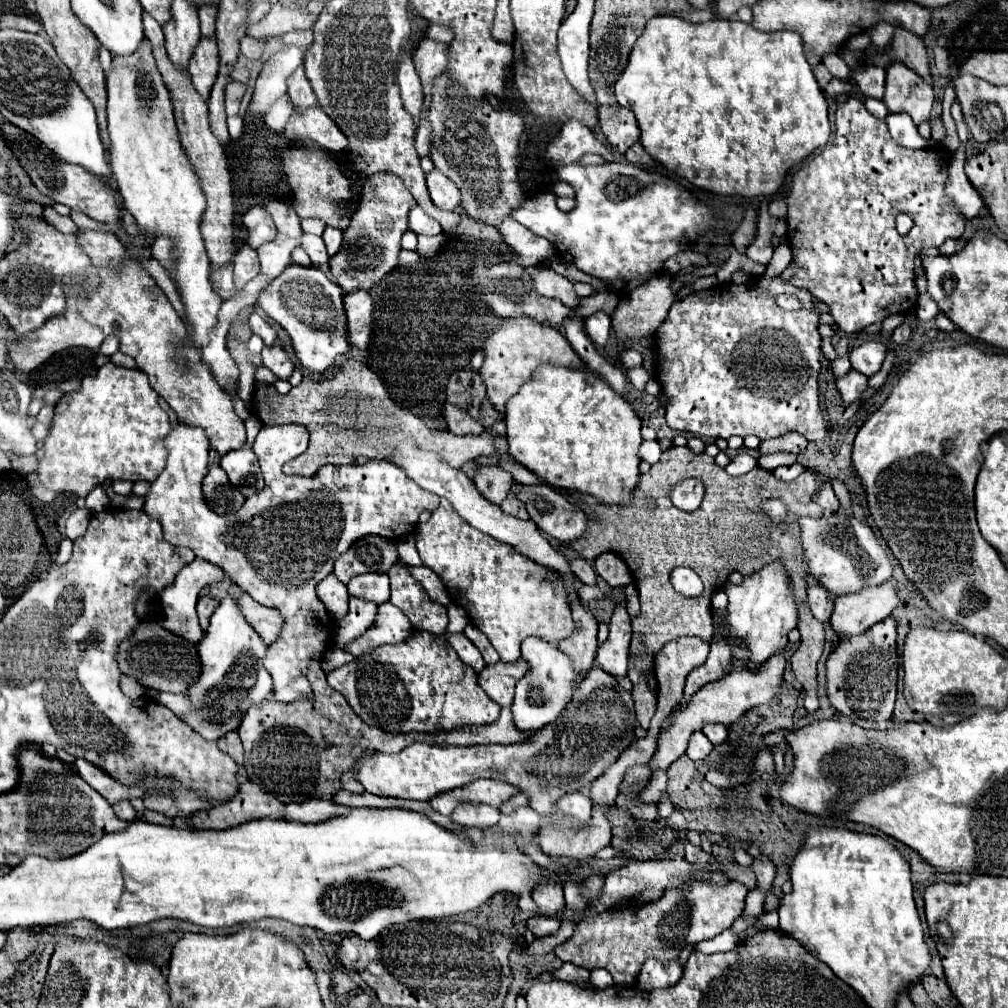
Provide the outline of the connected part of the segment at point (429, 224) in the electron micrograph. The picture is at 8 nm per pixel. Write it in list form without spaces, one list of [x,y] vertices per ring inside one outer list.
[[[420,207],[410,209],[410,213],[408,213],[408,229],[412,233],[416,233],[416,235],[428,235],[428,237],[442,233],[442,227],[438,225],[438,221],[428,217]]]

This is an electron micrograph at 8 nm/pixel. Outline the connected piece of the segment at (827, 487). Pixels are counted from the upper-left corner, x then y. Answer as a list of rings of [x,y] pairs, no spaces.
[[[826,481],[826,483],[822,483],[820,485],[820,489],[818,489],[818,493],[816,493],[816,503],[822,507],[822,509],[826,509],[826,511],[838,511],[838,507],[840,507],[840,503],[838,503],[838,499],[836,499],[836,495],[834,495],[834,489],[832,489],[832,485]]]

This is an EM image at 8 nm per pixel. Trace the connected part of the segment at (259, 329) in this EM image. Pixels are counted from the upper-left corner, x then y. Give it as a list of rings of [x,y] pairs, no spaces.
[[[252,313],[252,315],[250,315],[250,329],[252,329],[252,333],[260,335],[266,345],[274,345],[276,337],[278,337],[276,331],[274,331],[258,313]]]

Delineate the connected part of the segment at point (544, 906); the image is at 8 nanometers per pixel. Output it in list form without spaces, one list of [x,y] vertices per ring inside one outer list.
[[[562,881],[550,883],[550,885],[538,885],[532,893],[534,903],[538,905],[540,915],[552,915],[556,917],[562,911],[564,905],[564,893],[562,893]]]

